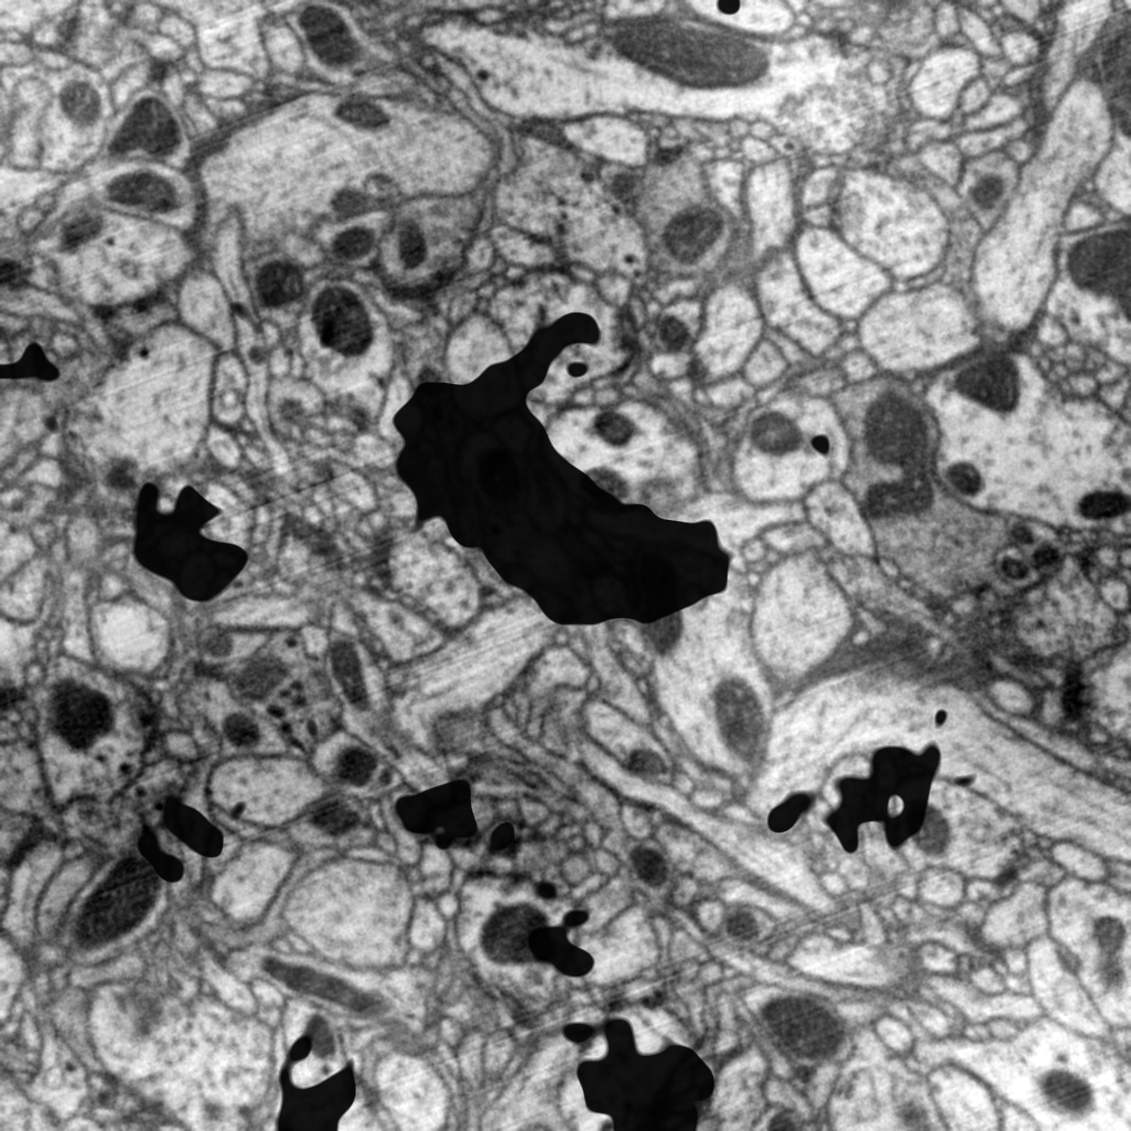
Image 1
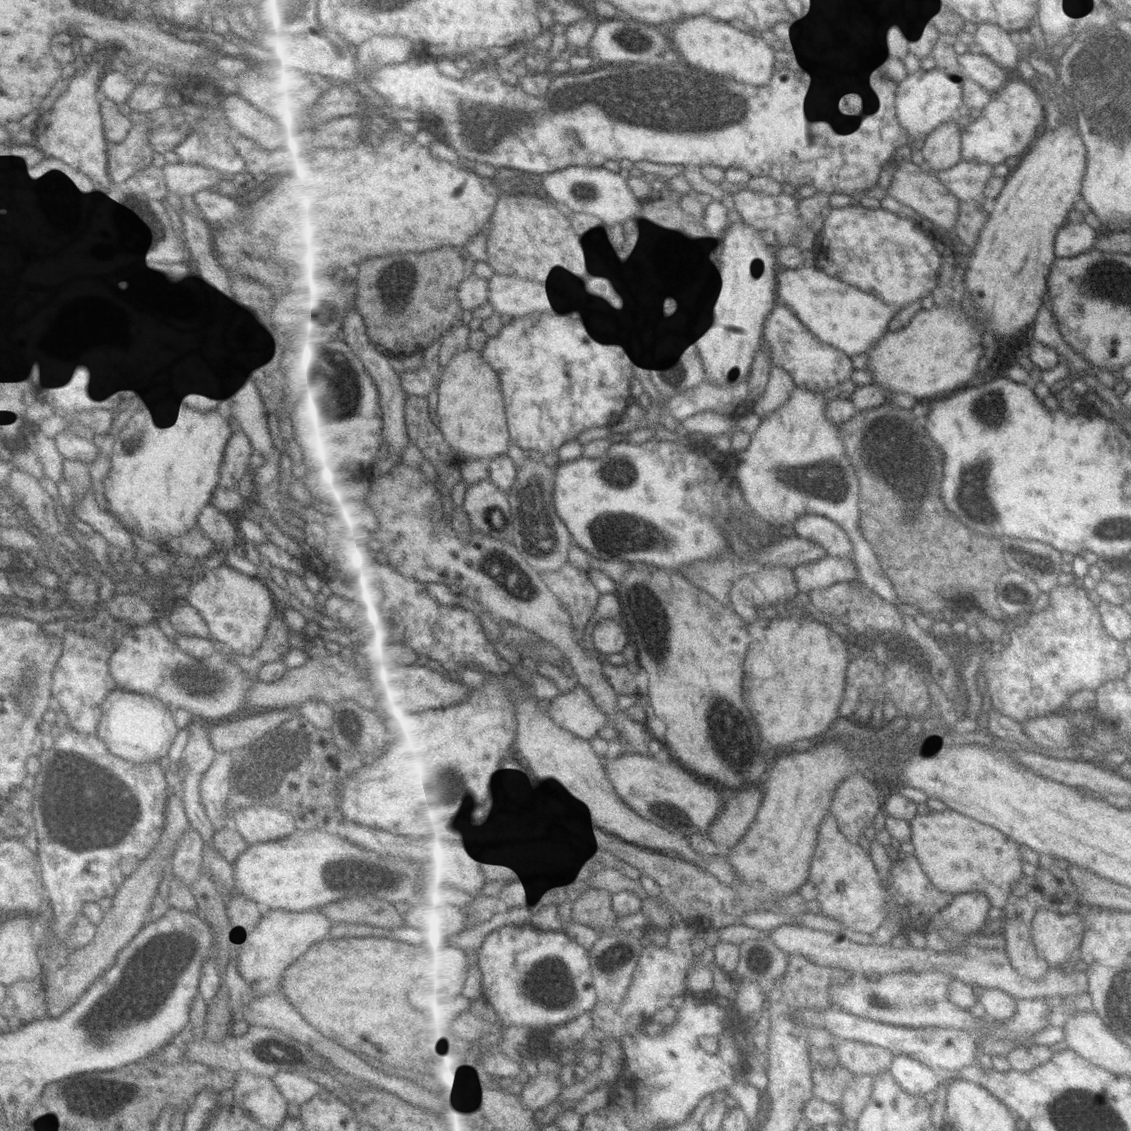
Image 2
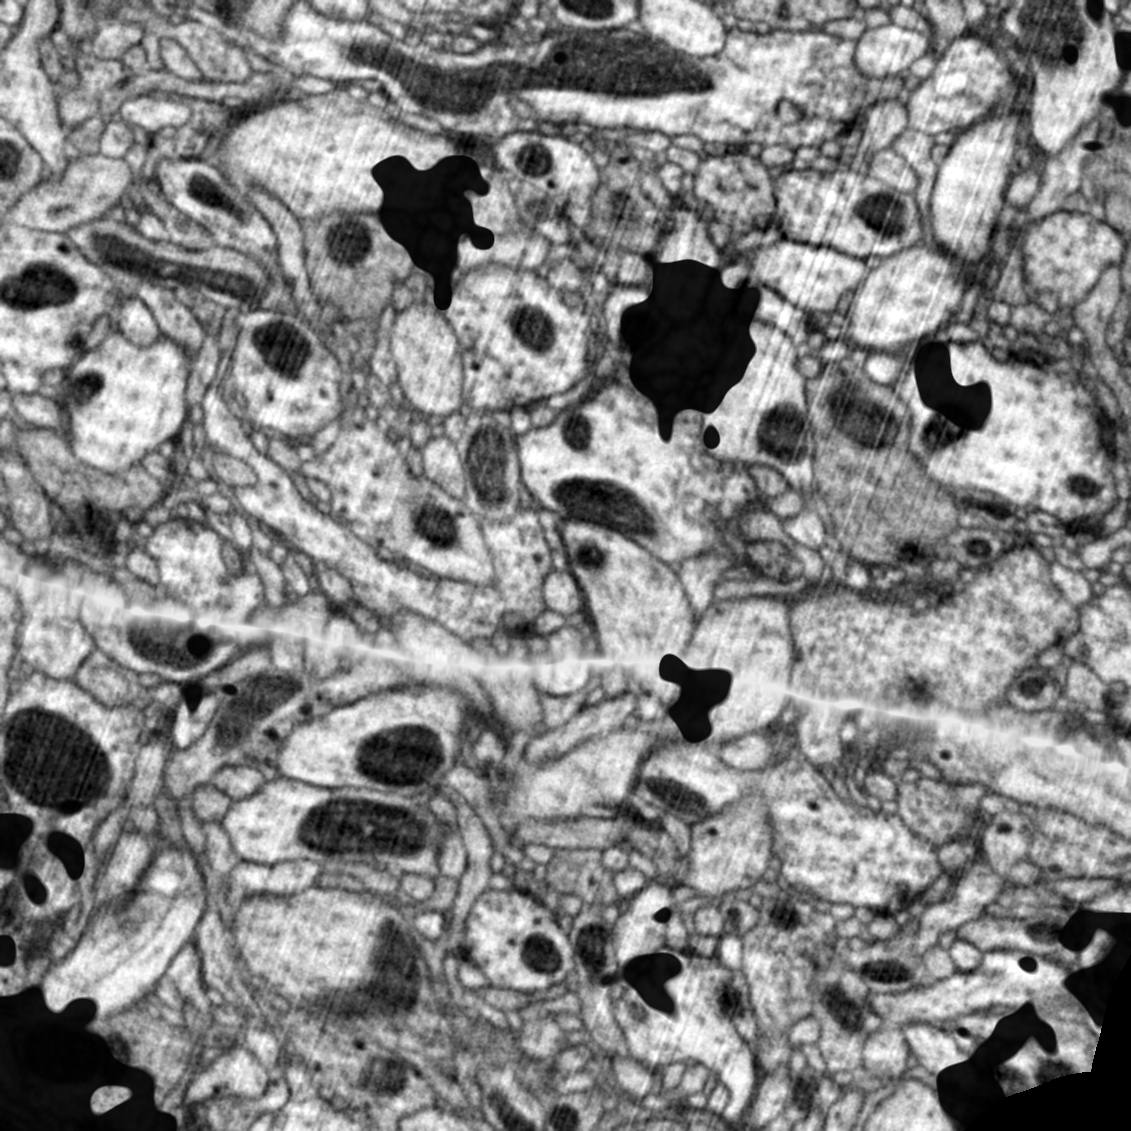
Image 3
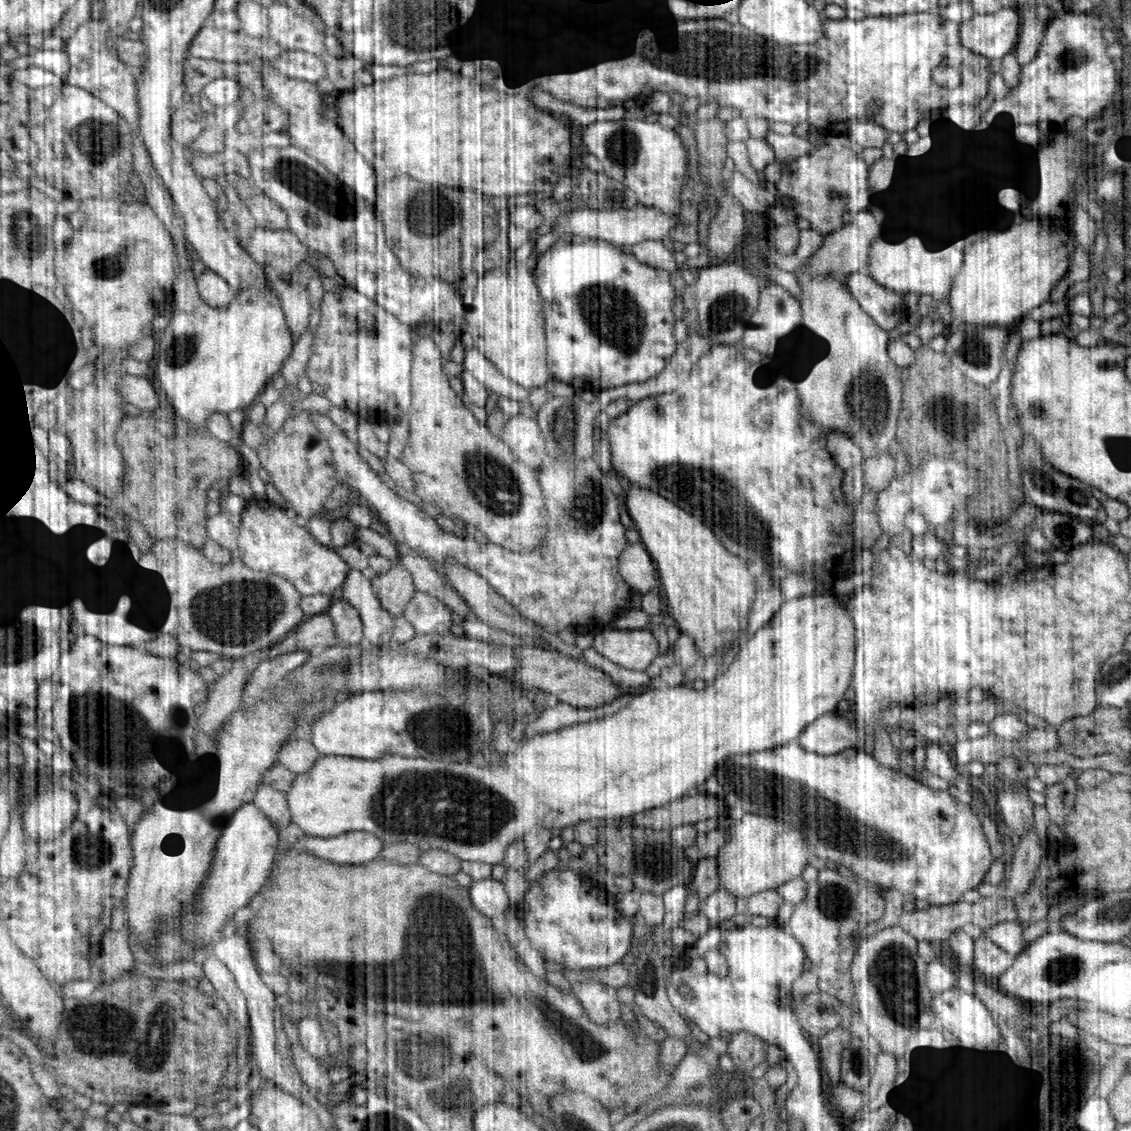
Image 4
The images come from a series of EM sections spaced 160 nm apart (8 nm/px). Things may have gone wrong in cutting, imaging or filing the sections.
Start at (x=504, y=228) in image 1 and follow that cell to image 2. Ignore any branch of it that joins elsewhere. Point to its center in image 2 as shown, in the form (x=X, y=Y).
(x=508, y=294)

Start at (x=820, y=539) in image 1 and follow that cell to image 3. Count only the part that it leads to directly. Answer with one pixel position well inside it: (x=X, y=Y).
(x=805, y=529)

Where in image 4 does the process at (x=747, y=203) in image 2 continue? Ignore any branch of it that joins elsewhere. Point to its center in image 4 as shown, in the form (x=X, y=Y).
(x=830, y=181)

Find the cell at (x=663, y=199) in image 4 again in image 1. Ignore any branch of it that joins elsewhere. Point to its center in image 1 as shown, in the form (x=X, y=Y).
(x=610, y=139)

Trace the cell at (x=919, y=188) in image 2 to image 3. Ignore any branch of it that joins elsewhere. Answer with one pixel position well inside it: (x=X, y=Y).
(x=886, y=166)

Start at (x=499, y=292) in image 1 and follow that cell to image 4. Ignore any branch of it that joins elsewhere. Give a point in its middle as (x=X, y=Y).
(x=607, y=320)

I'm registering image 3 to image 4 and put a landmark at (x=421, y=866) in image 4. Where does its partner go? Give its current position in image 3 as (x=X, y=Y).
(x=369, y=888)

